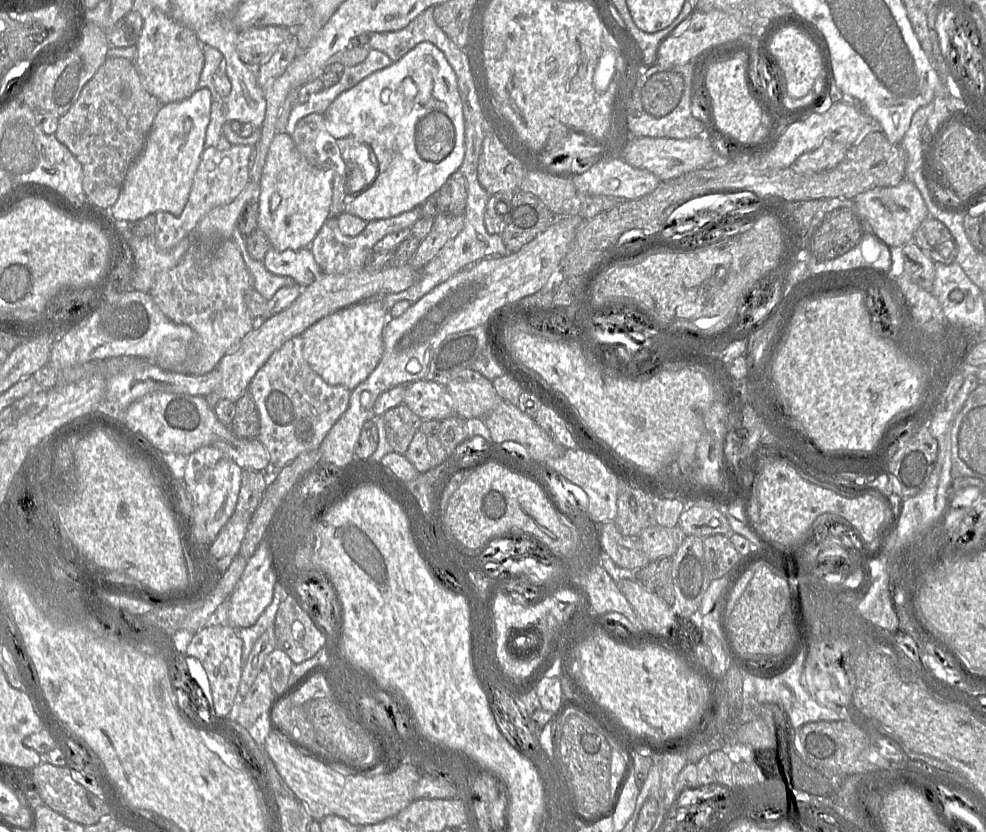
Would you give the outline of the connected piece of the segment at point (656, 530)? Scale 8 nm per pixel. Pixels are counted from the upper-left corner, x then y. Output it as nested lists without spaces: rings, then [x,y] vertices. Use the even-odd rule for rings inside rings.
[[[652,525],[640,533],[643,550],[650,562],[672,557],[685,538],[685,533],[678,525],[673,528]]]

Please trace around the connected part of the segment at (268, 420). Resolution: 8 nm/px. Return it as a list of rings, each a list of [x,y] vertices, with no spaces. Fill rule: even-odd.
[[[301,336],[286,341],[256,372],[248,387],[259,414],[258,440],[269,454],[272,471],[280,470],[301,453],[318,450],[349,404],[351,390],[327,384],[310,368],[302,350]]]

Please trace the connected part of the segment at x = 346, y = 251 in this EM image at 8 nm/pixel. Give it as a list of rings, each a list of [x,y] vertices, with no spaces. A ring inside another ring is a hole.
[[[422,205],[397,216],[373,220],[367,223],[365,229],[357,236],[350,237],[342,234],[336,217],[329,217],[309,246],[316,263],[322,272],[327,274],[346,274],[364,268],[367,255],[373,251],[374,245],[384,236],[411,228],[421,217]]]

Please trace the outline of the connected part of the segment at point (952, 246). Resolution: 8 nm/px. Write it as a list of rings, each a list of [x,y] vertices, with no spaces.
[[[928,216],[914,233],[913,241],[935,263],[949,265],[955,261],[957,246],[948,228]]]

